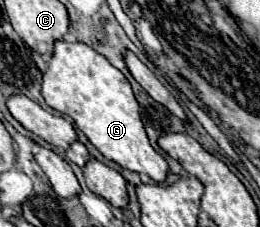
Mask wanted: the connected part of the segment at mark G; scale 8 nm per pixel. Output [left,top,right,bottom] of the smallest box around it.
[41,41,169,183]

